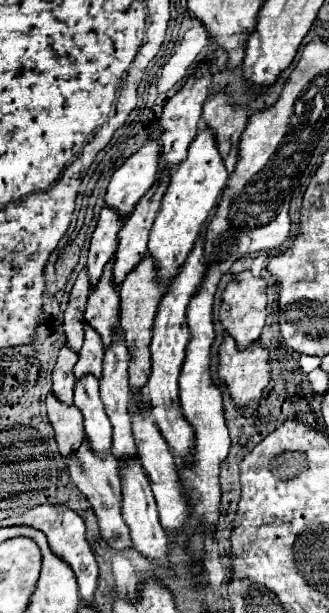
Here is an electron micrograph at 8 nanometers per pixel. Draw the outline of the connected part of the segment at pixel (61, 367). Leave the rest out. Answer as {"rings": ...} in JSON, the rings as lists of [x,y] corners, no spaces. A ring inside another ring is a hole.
{"rings":[[[64,346],[60,350],[60,356],[58,356],[58,362],[54,366],[54,374],[52,374],[52,394],[64,402],[64,404],[72,404],[72,394],[74,394],[74,384],[76,384],[76,378],[74,378],[74,364],[78,360],[78,354],[72,352],[68,346]]]}

